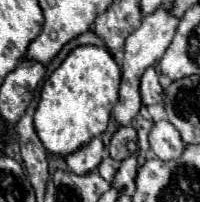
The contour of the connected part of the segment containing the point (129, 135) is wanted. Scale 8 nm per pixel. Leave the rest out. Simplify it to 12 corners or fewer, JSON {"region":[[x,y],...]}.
{"region":[[120,126],[108,146],[116,160],[136,150],[136,130]]}

